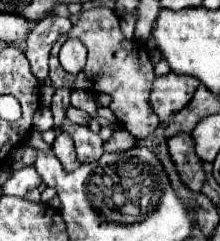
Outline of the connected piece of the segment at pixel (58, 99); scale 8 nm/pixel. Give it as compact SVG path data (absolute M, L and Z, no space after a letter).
M57 88L57 90L55 90L53 104L51 104L51 112L53 112L53 120L55 120L55 124L53 124L53 130L55 130L55 132L61 130L63 120L65 120L65 112L67 112L67 108L71 106L71 102L69 102L69 92L71 92L69 88Z

